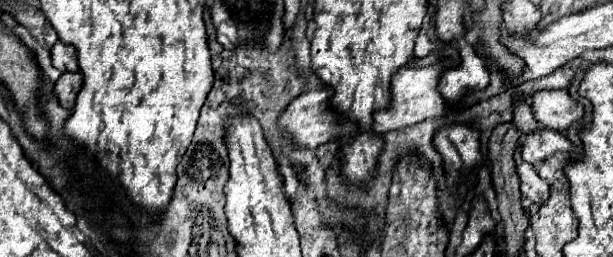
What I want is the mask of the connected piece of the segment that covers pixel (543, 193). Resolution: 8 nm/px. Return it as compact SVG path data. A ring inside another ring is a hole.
M522 144L516 146L514 160L516 160L516 170L518 170L518 176L520 176L520 184L522 184L522 194L526 198L530 198L532 202L536 202L536 204L544 204L550 196L548 182L538 176L538 172L534 170L532 164L528 164L520 158L520 146Z

